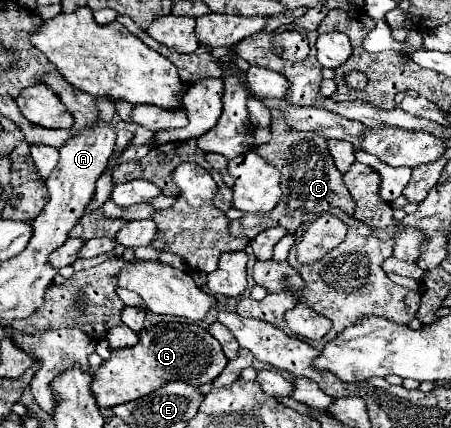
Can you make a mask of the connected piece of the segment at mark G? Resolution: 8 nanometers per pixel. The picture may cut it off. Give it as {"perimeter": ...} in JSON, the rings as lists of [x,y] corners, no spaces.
{"perimeter":[[[161,322],[151,328],[145,328],[139,334],[139,344],[133,348],[113,350],[111,358],[101,364],[95,372],[91,390],[97,398],[99,408],[113,408],[143,396],[153,394],[165,382],[181,380],[193,386],[213,382],[227,366],[227,356],[221,350],[221,344],[197,324],[181,322]]]}

